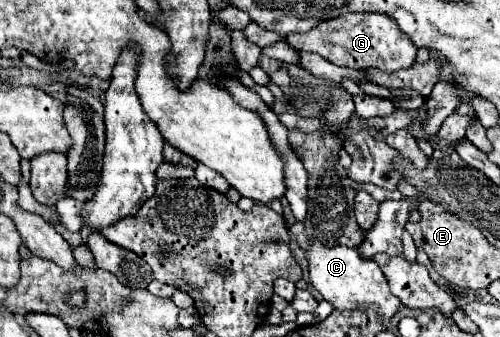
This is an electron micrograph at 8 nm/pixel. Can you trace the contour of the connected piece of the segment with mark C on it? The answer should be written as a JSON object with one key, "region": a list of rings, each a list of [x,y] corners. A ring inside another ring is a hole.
{"region":[[[307,238],[307,260],[309,260],[309,276],[313,288],[331,302],[337,310],[353,310],[361,304],[377,304],[379,316],[391,318],[401,306],[399,300],[389,292],[387,280],[375,260],[365,260],[357,248],[347,246],[325,246],[315,238]]]}

